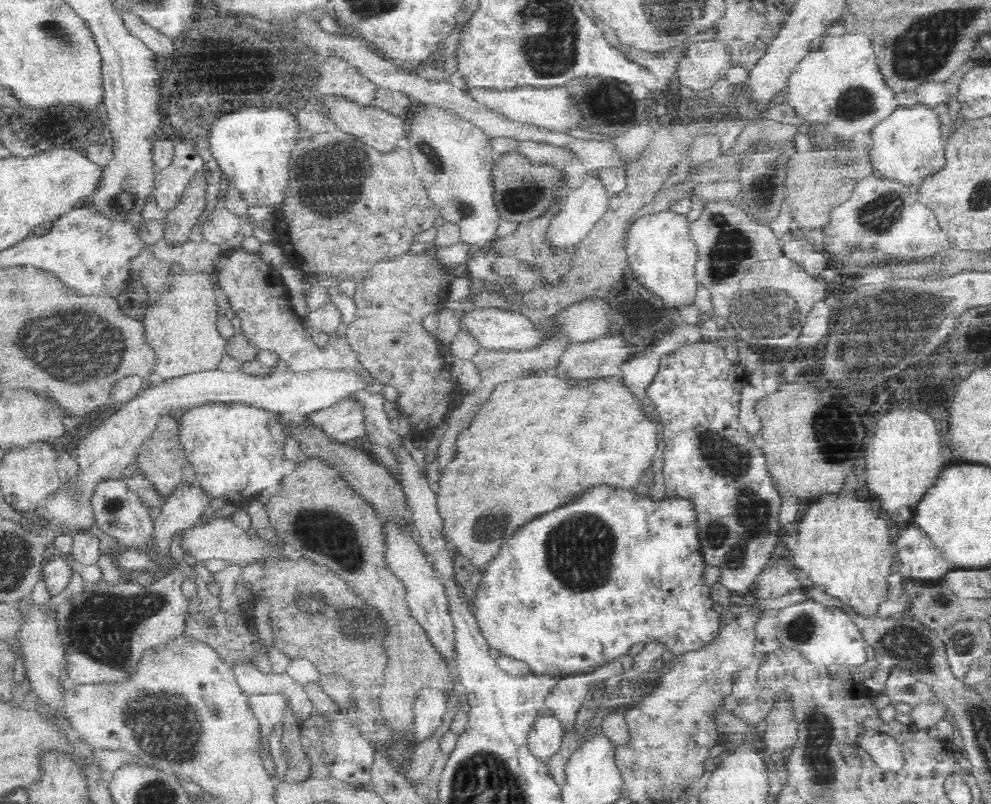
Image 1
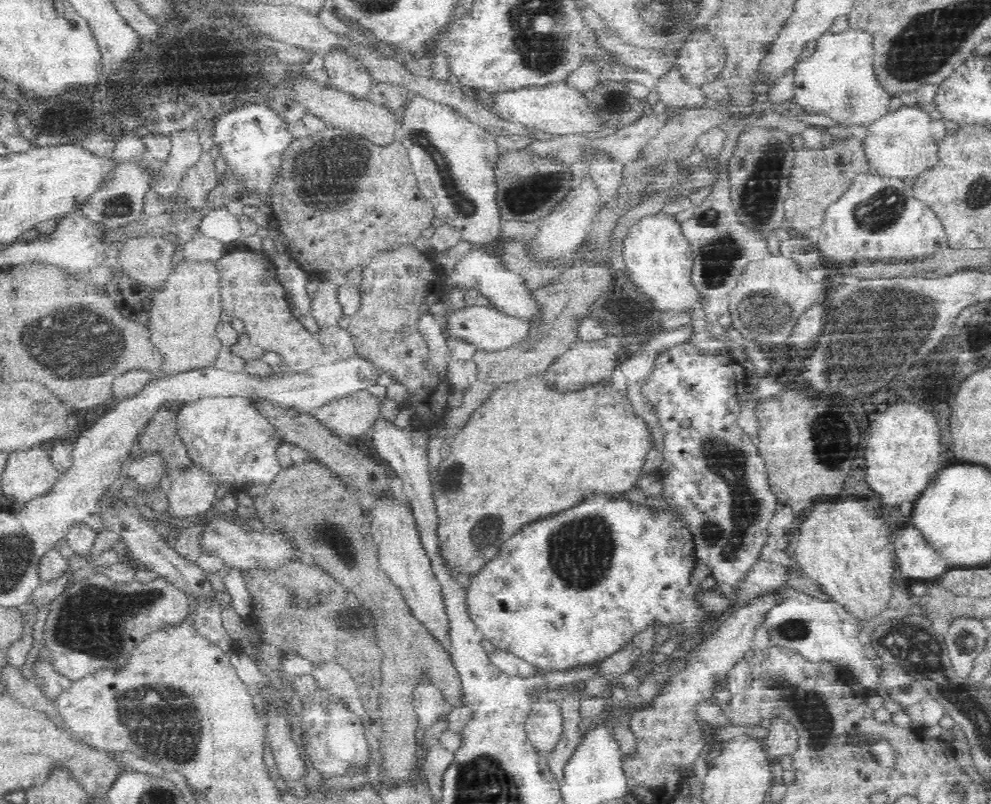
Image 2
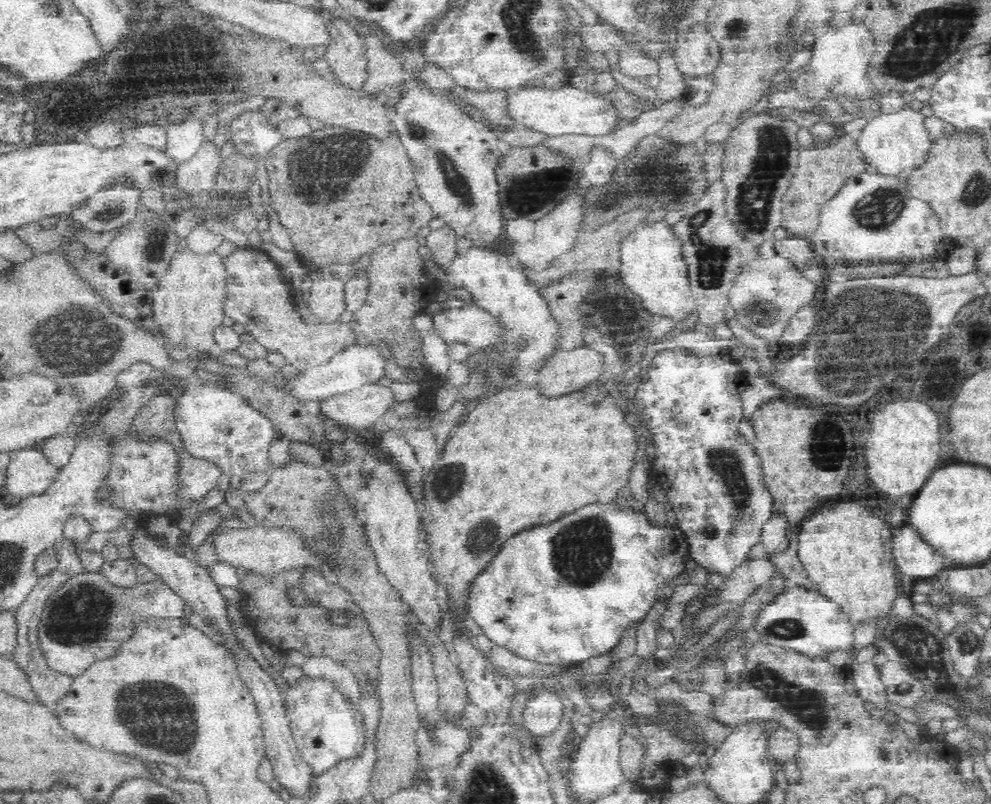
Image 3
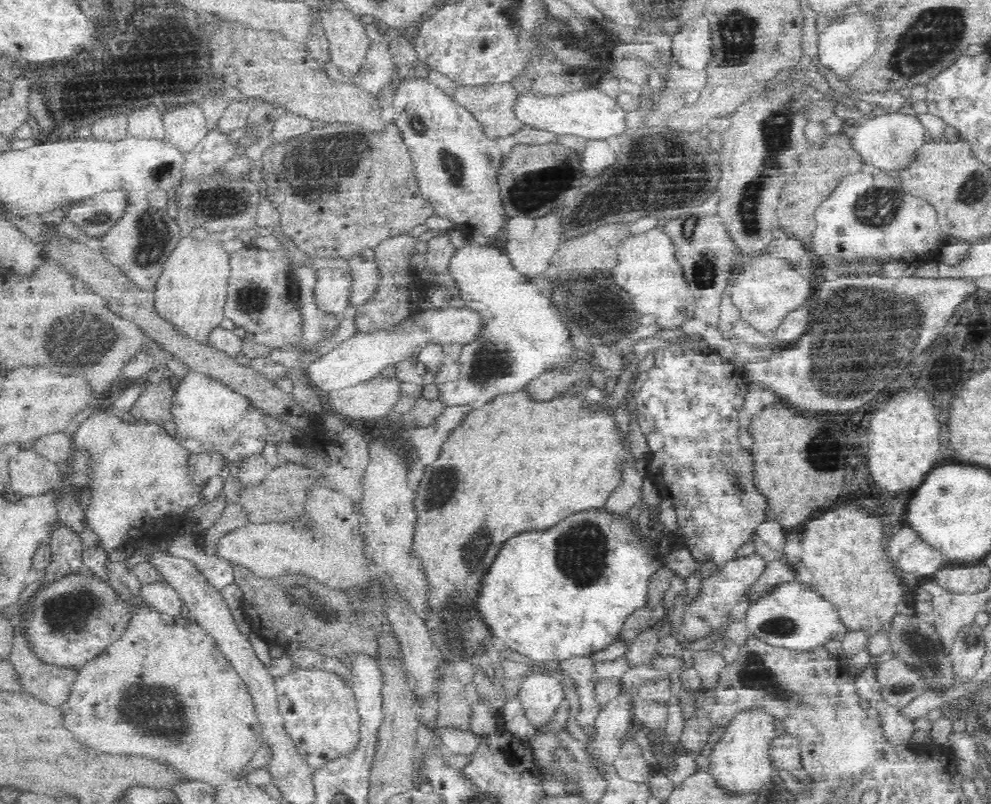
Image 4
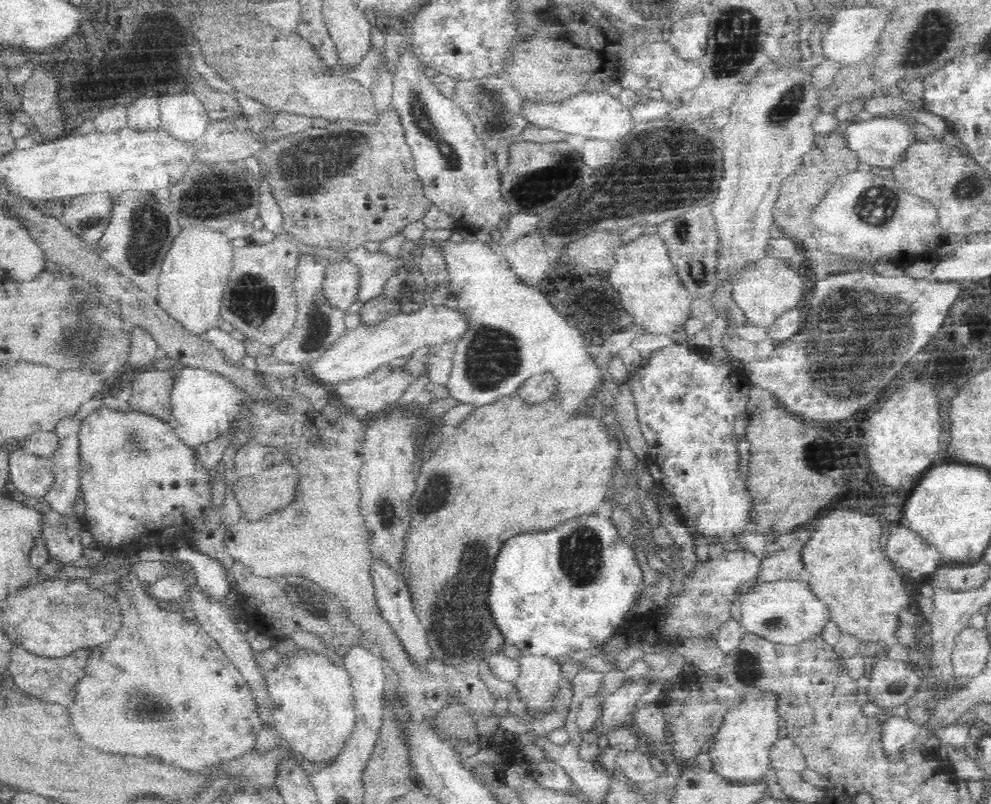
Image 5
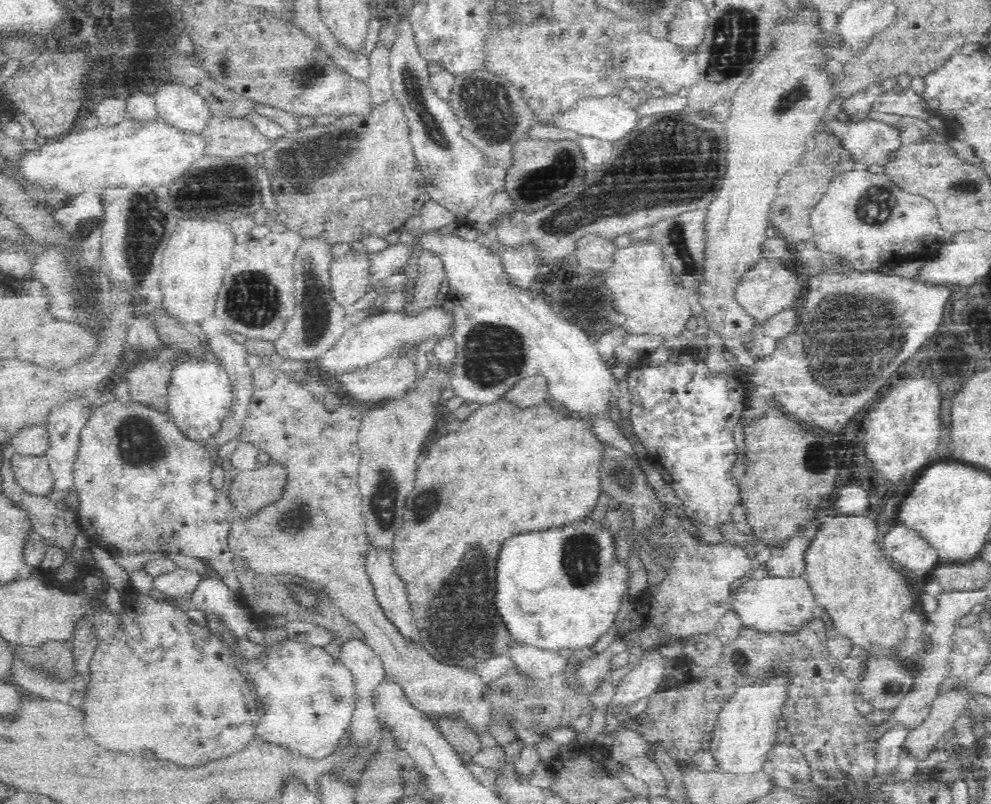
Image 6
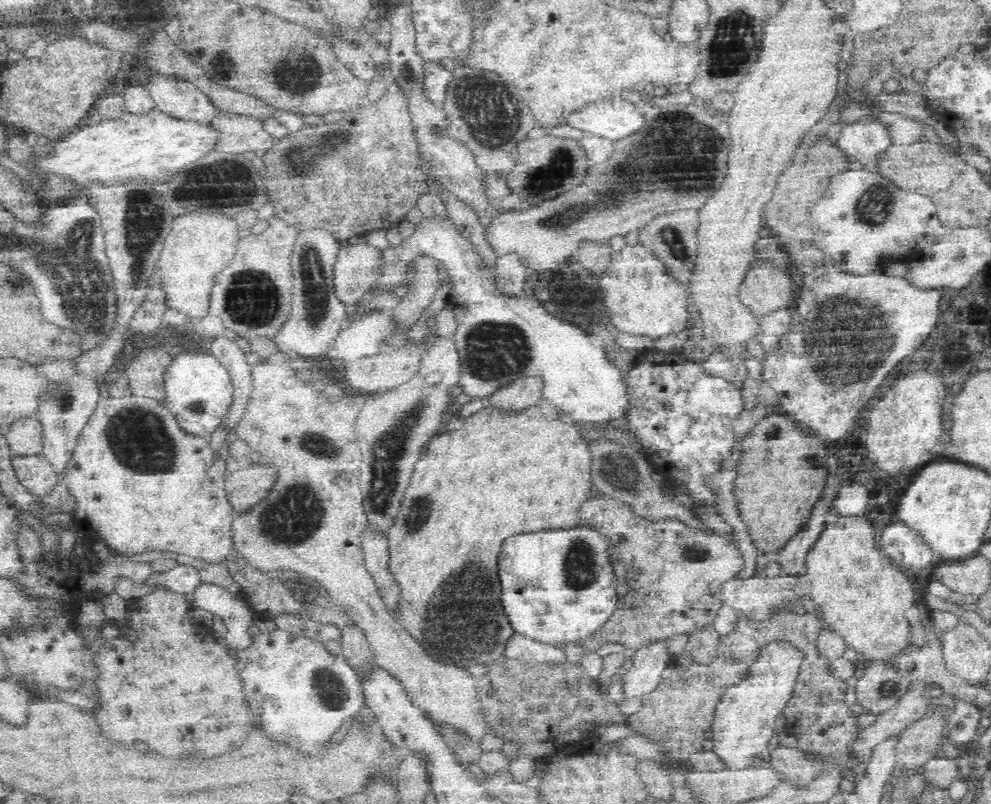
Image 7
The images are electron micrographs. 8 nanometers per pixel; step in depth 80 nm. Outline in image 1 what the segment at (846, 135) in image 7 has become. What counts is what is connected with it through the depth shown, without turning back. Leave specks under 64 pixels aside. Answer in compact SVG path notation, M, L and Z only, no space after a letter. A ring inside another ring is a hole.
M918 102L911 107L898 106L890 116L875 124L870 132L872 146L869 151L874 172L904 184L920 184L926 175L937 171L945 163L945 140L942 139L938 115L933 108Z

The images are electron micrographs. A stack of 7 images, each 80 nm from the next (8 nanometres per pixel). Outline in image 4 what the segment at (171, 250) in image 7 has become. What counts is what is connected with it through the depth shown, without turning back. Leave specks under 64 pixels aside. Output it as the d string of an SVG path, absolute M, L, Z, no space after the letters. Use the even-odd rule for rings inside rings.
M184 236L164 262L154 291L156 310L163 318L170 320L179 332L182 330L194 340L206 342L208 334L210 335L216 326L221 327L226 288L228 288L228 278L230 278L230 252L224 248L224 243L224 241L214 240L214 237Z

